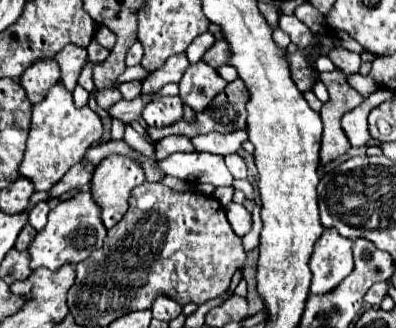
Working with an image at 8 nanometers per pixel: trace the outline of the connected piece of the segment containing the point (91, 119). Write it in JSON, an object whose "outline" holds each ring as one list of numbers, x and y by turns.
{"outline":[[56,84,44,98,44,102,32,108,32,126,18,172,22,178,34,184,36,192,50,190,50,186,54,186,54,182,58,182,70,170,70,166,74,166,74,162,80,162,84,158,86,150,96,144,100,136,102,122,98,114,88,106,78,110,72,102,72,94,62,84]]}

